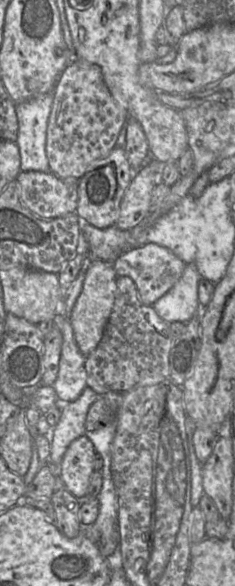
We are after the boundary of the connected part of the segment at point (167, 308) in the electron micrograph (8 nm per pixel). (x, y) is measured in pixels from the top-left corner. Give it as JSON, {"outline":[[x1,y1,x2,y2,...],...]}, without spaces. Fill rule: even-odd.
{"outline":[[187,263,176,284,152,305,156,313,167,323,187,323,198,309,204,308,198,301,200,279,196,265]]}

